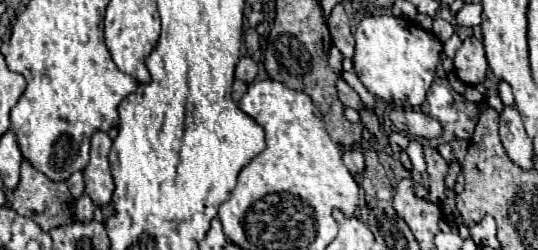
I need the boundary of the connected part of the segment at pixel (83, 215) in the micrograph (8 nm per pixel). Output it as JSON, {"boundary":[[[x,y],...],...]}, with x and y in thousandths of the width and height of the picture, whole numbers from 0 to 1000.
{"boundary":[[[151,780],[151,796],[143,796],[143,836],[139,836],[139,876],[151,892],[165,892],[173,876],[173,844],[177,844],[177,812],[169,804],[165,780]]]}

